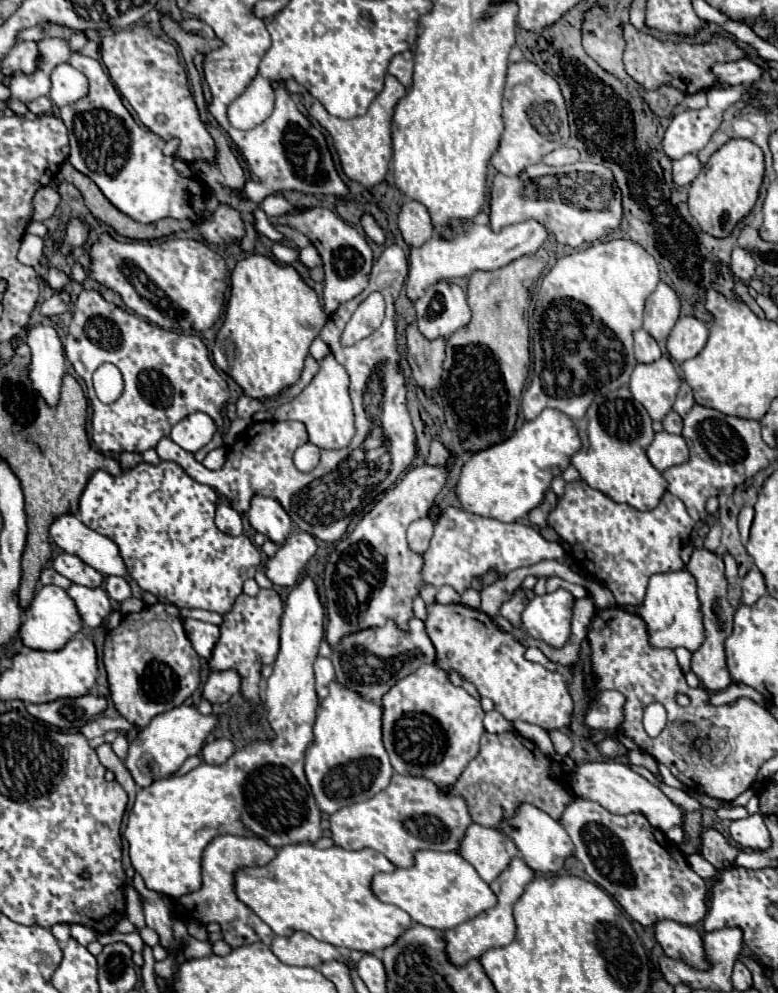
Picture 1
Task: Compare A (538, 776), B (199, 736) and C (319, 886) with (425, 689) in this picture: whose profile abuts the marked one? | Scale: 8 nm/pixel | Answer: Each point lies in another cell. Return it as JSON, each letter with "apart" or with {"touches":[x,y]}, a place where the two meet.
{"A":{"touches":[467,764]},"B":"apart","C":"apart"}

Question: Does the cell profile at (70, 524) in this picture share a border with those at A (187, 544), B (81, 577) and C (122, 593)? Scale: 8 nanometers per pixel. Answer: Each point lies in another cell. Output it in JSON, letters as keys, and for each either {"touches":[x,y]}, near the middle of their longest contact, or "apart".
{"A":{"touches":[108,538]},"B":{"touches":[83,561]},"C":{"touches":[118,576]}}

